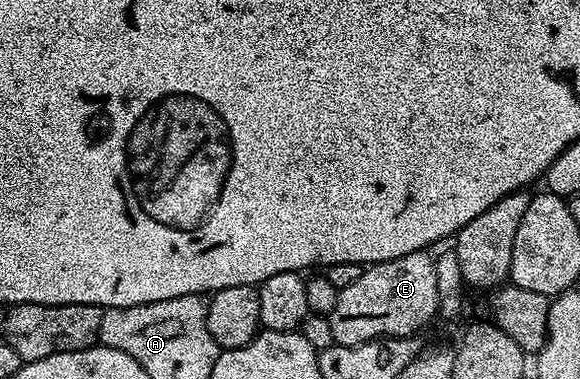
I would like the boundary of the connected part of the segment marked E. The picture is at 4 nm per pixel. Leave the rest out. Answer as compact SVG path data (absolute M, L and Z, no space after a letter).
M429 250L416 253L404 253L392 261L369 264L352 281L352 285L341 288L336 297L336 305L328 316L332 325L332 337L340 347L351 347L368 342L369 339L405 339L417 336L421 327L429 325L439 314L439 302L436 285L435 256Z

